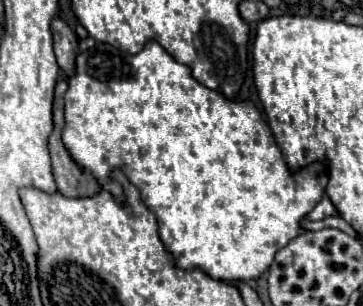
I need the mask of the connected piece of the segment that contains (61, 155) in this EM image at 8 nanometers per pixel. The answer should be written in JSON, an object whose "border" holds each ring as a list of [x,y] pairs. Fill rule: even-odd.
{"border":[[[60,81],[56,85],[54,93],[54,131],[50,135],[50,157],[52,157],[52,171],[58,185],[58,191],[64,197],[94,197],[100,193],[96,181],[86,175],[70,157],[62,143],[62,127],[64,127],[64,93],[66,93],[66,81]]]}

